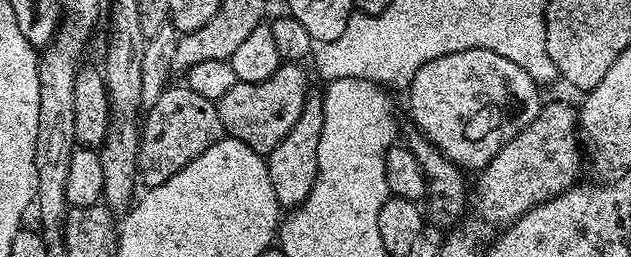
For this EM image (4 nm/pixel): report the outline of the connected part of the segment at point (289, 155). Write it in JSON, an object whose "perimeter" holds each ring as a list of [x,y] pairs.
{"perimeter":[[[320,95],[309,96],[302,107],[302,115],[294,127],[286,134],[286,139],[266,154],[270,183],[278,199],[281,210],[291,211],[300,208],[310,195],[318,175],[318,143],[322,143],[322,123],[324,122],[324,98]]]}

